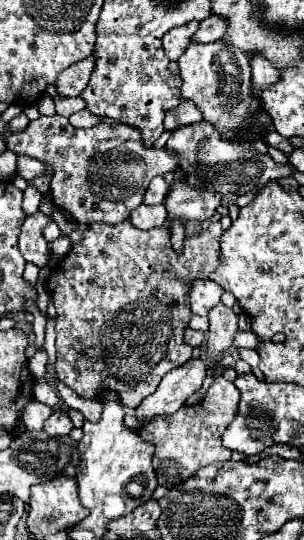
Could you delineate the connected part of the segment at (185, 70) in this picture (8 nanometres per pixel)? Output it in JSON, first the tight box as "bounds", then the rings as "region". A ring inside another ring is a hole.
{"bounds":[178,40,270,140],"region":[[[196,40],[190,42],[186,52],[178,58],[180,76],[182,76],[182,100],[194,100],[204,120],[210,122],[224,138],[234,140],[236,132],[248,128],[256,128],[258,132],[266,132],[270,118],[262,112],[258,100],[252,100],[250,94],[250,68],[248,56],[240,48],[232,48],[232,44],[218,40],[200,44]]]}

